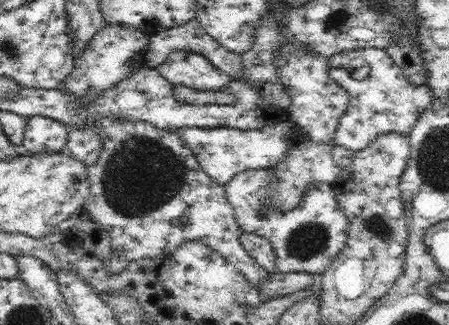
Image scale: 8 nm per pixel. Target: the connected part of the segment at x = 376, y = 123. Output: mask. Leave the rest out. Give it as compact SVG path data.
M376 47L359 48L345 50L344 52L332 55L329 58L329 76L335 80L349 94L347 109L341 117L341 123L333 139L333 144L352 149L354 152L367 148L377 137L396 132L407 136L411 132L411 127L415 125L419 115L423 113L425 107L431 105L433 96L431 88L427 84L413 85L409 82L401 66L396 65L385 49Z

